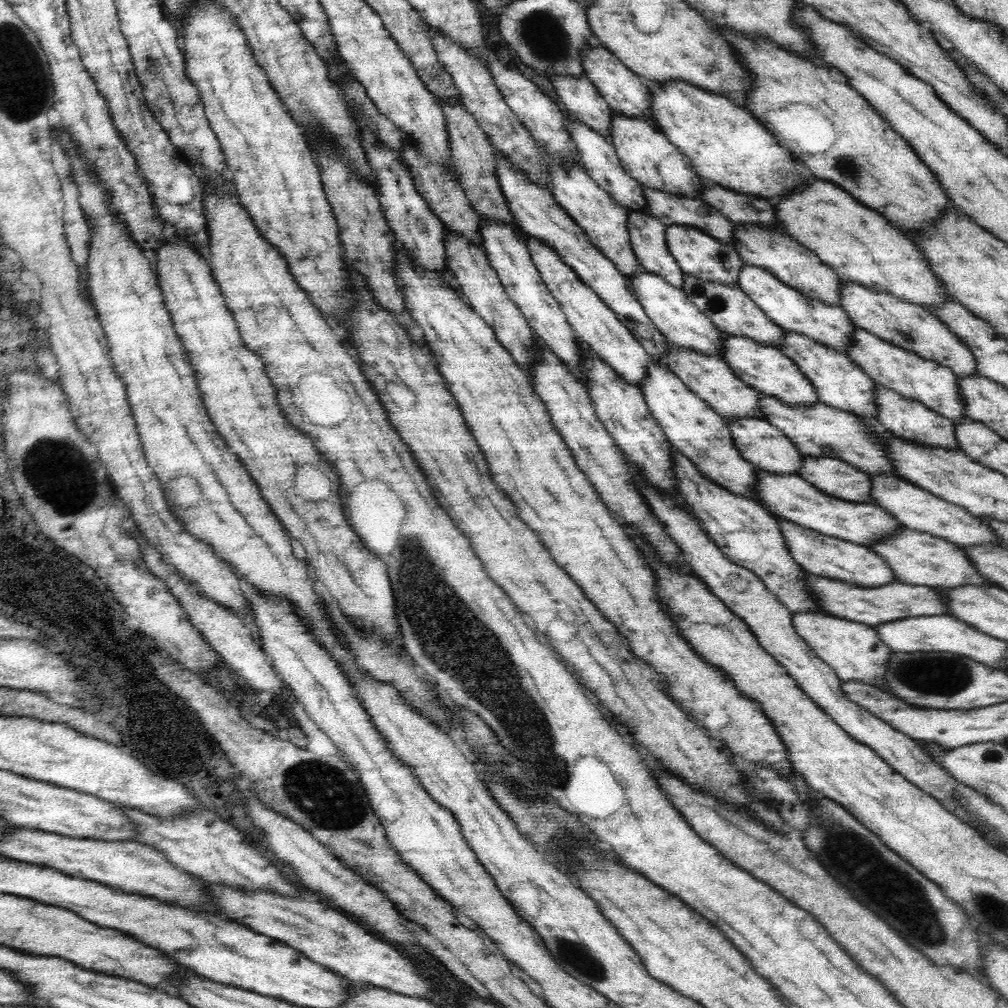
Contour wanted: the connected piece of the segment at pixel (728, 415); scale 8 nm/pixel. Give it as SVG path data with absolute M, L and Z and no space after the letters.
M670 344L667 361L671 370L681 382L692 392L695 392L726 422L735 421L736 419L767 420L759 403L759 392L740 380L723 358L698 355L694 351L681 349Z

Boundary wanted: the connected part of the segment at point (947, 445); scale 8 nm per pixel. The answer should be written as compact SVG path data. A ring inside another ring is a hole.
M878 387L875 399L877 400L880 424L884 425L884 428L890 431L894 437L898 437L906 443L950 451L962 451L957 443L955 423L952 420L932 411L915 399L905 399L893 390L886 388Z

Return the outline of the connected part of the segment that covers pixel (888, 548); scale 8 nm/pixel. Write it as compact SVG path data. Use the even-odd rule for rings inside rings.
M902 529L891 539L874 545L871 550L888 563L892 572L895 573L897 582L902 584L926 586L936 590L952 590L952 588L964 588L968 585L981 586L981 588L996 586L978 572L965 549L929 534Z

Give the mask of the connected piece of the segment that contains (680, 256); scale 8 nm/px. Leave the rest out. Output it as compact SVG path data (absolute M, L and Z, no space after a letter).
M676 225L666 227L666 241L668 242L668 251L672 253L686 276L706 282L738 285L739 287L739 272L744 264L740 255L733 248L721 244L718 240L712 239L712 236L707 236L698 229Z

